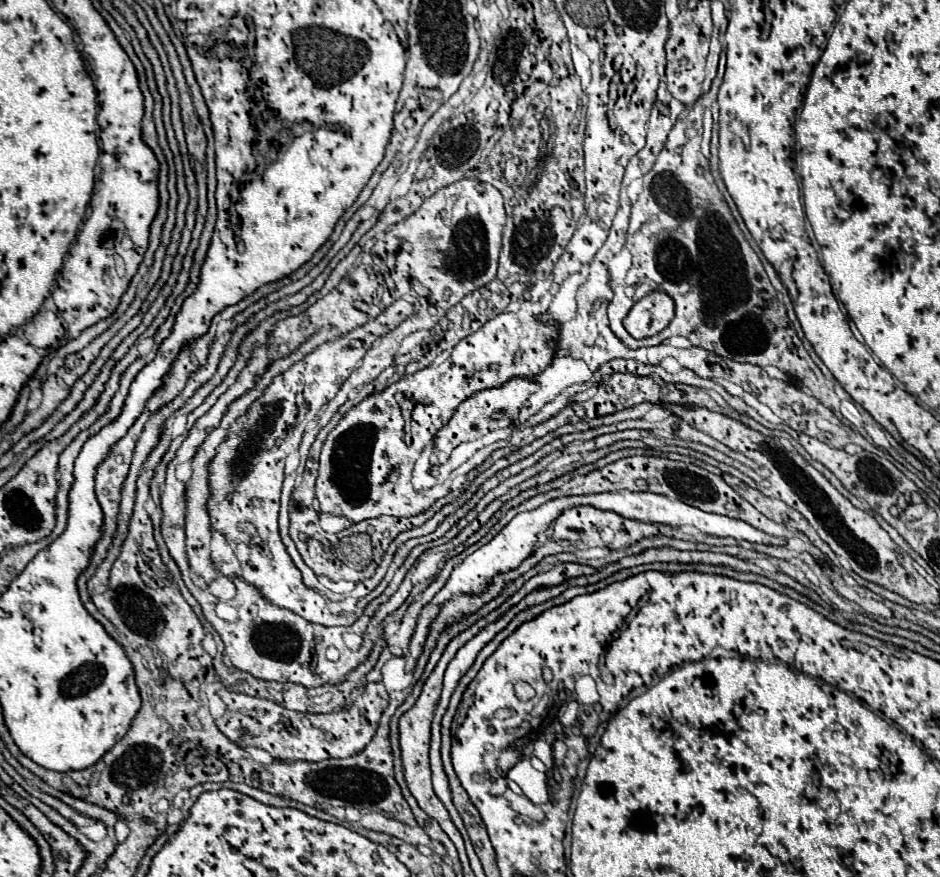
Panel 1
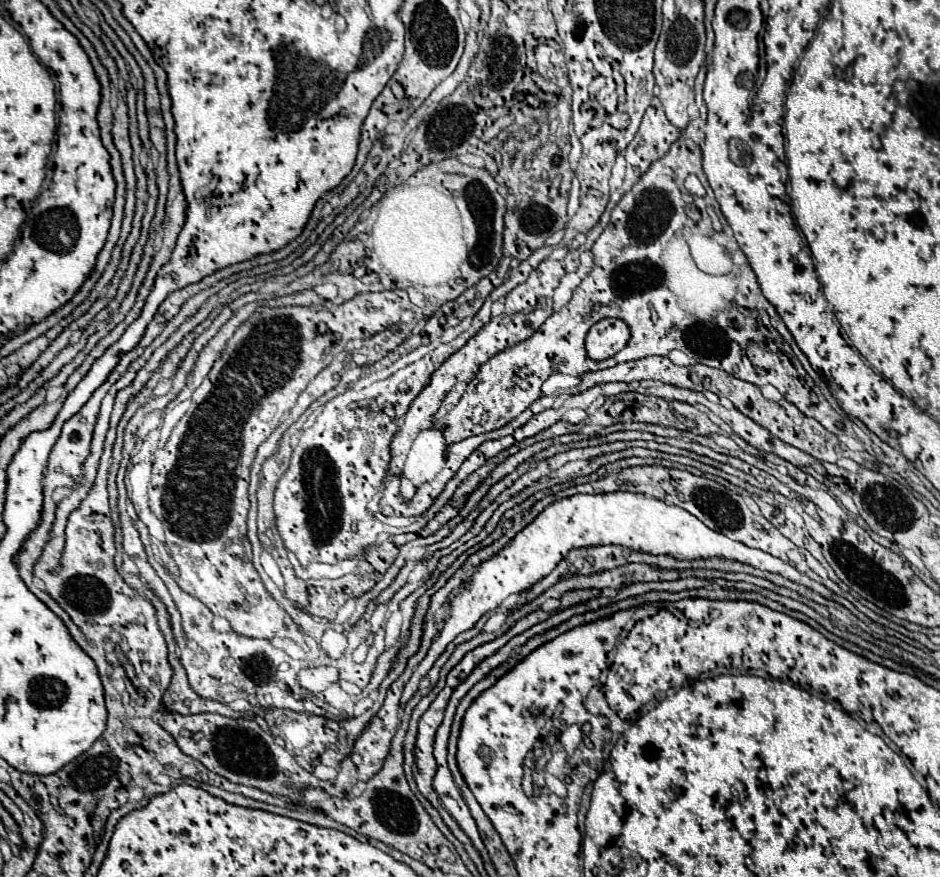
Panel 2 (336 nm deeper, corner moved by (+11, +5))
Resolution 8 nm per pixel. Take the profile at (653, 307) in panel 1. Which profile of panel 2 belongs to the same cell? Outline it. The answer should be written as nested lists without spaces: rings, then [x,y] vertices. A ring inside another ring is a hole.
[[[602,319],[586,335],[586,343],[584,343],[586,355],[596,361],[608,359],[616,355],[616,351],[620,351],[628,343],[628,339],[630,339],[630,329],[626,327],[624,321]]]

